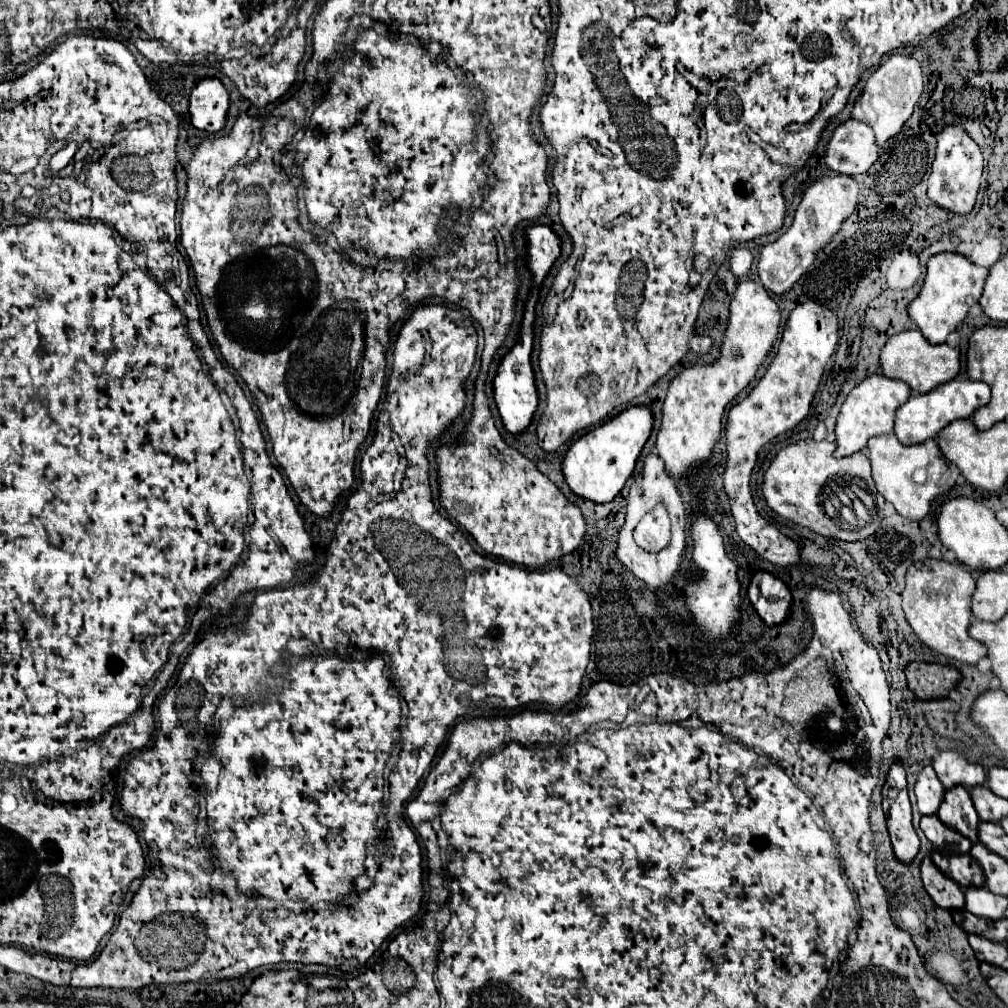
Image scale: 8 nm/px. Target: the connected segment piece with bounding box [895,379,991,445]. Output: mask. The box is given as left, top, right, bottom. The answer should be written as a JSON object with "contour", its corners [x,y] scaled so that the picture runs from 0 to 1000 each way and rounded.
{"contour":[[[945,376],[941,380],[936,380],[918,392],[902,394],[902,398],[890,406],[890,410],[888,410],[888,432],[896,441],[908,441],[908,439],[916,439],[920,436],[928,436],[930,430],[938,422],[941,422],[947,416],[963,414],[967,406],[981,400],[981,394],[983,394],[983,386],[975,378]]]}

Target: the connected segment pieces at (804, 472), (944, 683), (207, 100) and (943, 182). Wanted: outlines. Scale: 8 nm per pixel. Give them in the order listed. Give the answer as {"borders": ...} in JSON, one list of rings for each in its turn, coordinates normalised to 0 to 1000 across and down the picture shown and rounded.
{"borders":[[[[799,436],[787,441],[777,443],[765,457],[765,461],[759,467],[757,473],[757,493],[759,499],[773,511],[779,513],[791,521],[797,521],[816,533],[824,533],[824,535],[832,535],[832,537],[856,537],[862,531],[866,531],[876,515],[874,511],[874,501],[876,501],[876,493],[868,487],[868,479],[864,473],[864,461],[858,449],[846,449],[842,453],[834,453],[828,455],[826,453],[828,447],[828,439],[824,438],[807,438],[807,436]]],[[[902,658],[898,662],[900,680],[908,688],[910,693],[932,693],[939,691],[943,684],[947,684],[953,674],[951,666],[945,662],[930,660],[930,658]]],[[[215,76],[195,78],[188,94],[188,116],[195,128],[213,132],[223,126],[227,92]]],[[[938,124],[930,132],[930,148],[928,160],[922,174],[920,193],[932,205],[938,205],[945,211],[959,211],[967,203],[967,195],[971,189],[971,178],[975,172],[975,154],[973,146],[959,134],[959,130],[951,124]]]]}

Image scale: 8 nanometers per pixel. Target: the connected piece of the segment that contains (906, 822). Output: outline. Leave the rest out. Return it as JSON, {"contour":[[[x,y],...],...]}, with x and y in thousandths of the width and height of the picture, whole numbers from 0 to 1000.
{"contour":[[[892,757],[884,761],[876,779],[876,805],[890,854],[904,856],[912,846],[912,830],[904,818],[904,797],[900,789],[898,763]]]}

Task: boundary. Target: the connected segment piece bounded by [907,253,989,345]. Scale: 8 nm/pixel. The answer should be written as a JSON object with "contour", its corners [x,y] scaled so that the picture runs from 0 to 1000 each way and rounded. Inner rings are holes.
{"contour":[[[930,251],[920,259],[920,273],[918,273],[916,285],[914,285],[912,293],[900,305],[900,311],[924,342],[938,340],[939,332],[943,328],[947,328],[947,324],[957,316],[957,313],[959,313],[957,299],[959,299],[959,295],[967,295],[967,297],[973,295],[979,271],[981,271],[981,267],[963,263],[961,257],[957,257],[955,253],[949,253],[949,251]]]}

